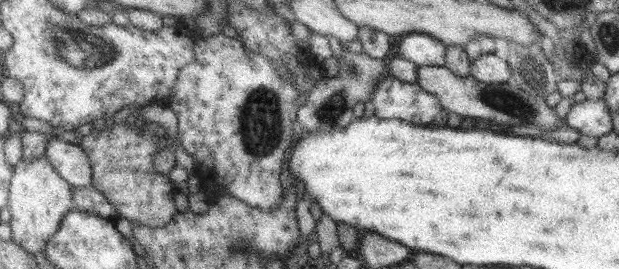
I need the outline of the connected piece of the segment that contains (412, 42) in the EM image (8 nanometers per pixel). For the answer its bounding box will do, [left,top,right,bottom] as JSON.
[398,34,447,66]

